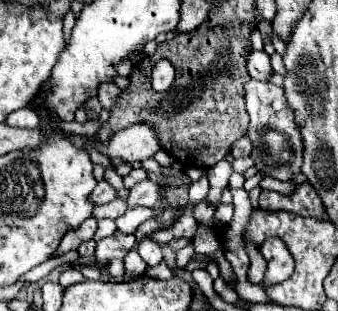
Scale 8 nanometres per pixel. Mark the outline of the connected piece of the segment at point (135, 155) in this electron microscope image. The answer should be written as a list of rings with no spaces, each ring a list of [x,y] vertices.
[[[137,122],[125,130],[119,130],[107,142],[101,142],[99,138],[87,140],[85,136],[77,136],[77,134],[71,134],[71,142],[79,150],[85,150],[87,144],[93,144],[103,156],[111,160],[121,158],[125,162],[147,160],[147,158],[153,158],[161,150],[159,134],[155,128],[147,126],[147,122]]]

